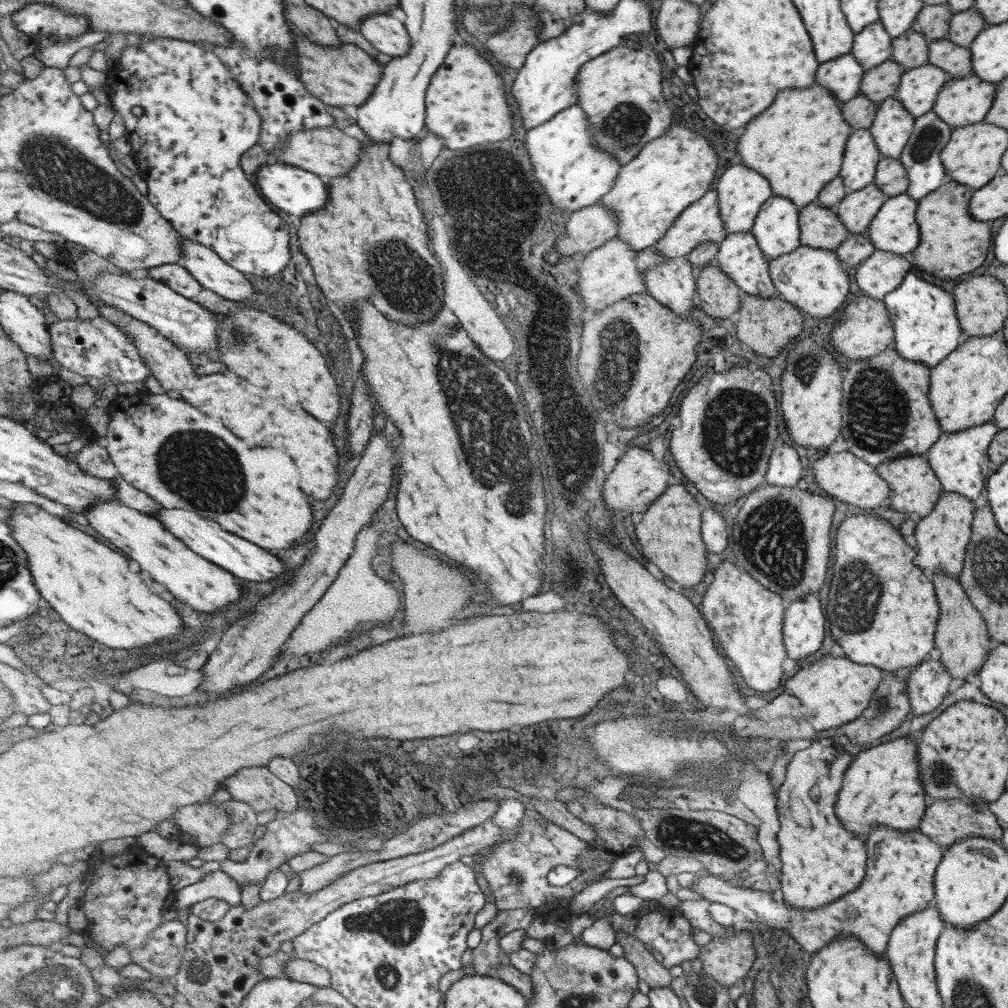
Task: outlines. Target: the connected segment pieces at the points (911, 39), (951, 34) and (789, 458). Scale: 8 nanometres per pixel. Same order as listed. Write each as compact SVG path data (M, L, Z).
M905 32L903 35L893 39L891 42L891 61L903 67L905 71L927 63L927 41L925 35Z
M973 7L961 12L952 13L949 19L949 30L944 38L959 47L969 47L975 36L985 28L984 18Z
M778 443L770 452L765 482L773 486L795 487L795 483L801 478L801 469L795 450Z

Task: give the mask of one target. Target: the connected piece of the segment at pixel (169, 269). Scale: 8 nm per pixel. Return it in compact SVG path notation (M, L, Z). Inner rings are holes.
M164 264L147 270L148 276L163 284L170 285L175 292L195 299L204 286L184 267L183 264Z

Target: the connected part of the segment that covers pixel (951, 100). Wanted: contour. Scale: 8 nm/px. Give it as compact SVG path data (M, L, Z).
M974 74L949 79L943 83L941 90L932 106L932 111L951 129L967 126L982 120L993 104L995 83L985 82Z

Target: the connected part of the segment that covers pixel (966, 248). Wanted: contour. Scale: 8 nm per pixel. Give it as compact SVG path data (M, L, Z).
M954 180L939 185L933 192L916 201L914 219L918 224L919 244L911 251L911 266L931 276L951 280L981 266L991 232L987 220L975 220L968 212L968 202L973 190Z

